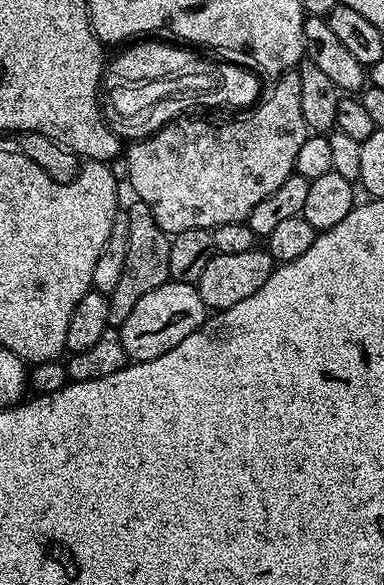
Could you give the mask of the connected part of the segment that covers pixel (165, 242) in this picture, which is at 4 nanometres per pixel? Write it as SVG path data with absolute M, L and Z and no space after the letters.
M137 201L131 203L131 207L124 211L128 221L128 253L124 257L124 273L120 273L120 282L108 297L108 321L114 329L121 328L122 323L128 321L128 313L132 313L136 301L140 301L144 293L152 293L152 289L171 282L168 269L171 236L164 229L160 229L160 225L156 225L156 217L152 217L152 209L148 209L148 205Z

